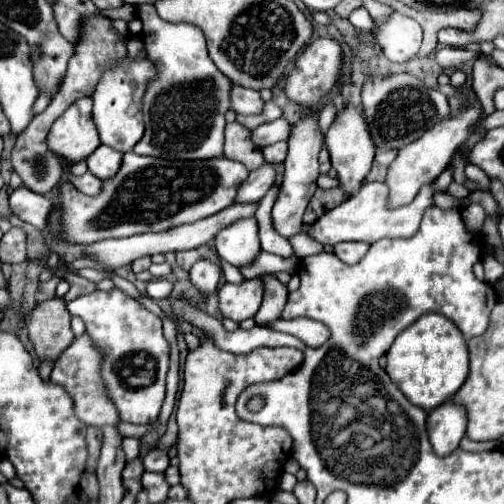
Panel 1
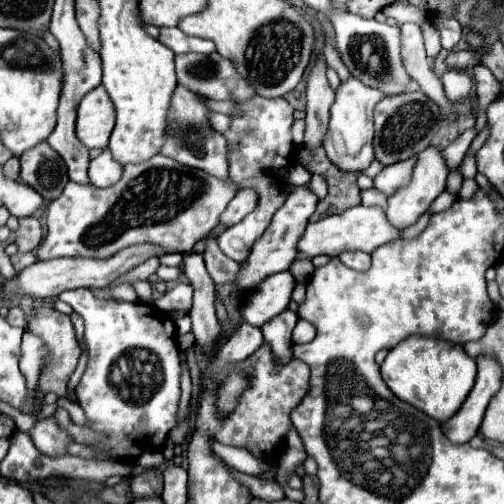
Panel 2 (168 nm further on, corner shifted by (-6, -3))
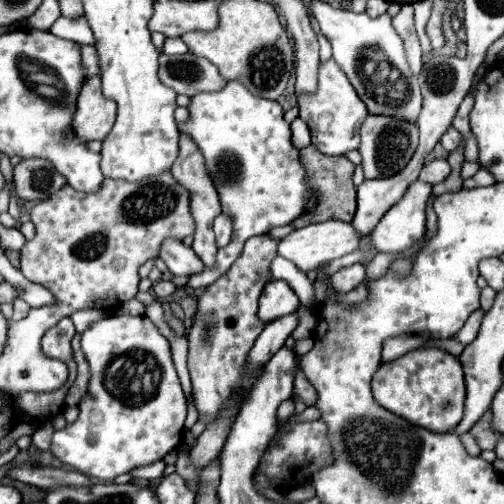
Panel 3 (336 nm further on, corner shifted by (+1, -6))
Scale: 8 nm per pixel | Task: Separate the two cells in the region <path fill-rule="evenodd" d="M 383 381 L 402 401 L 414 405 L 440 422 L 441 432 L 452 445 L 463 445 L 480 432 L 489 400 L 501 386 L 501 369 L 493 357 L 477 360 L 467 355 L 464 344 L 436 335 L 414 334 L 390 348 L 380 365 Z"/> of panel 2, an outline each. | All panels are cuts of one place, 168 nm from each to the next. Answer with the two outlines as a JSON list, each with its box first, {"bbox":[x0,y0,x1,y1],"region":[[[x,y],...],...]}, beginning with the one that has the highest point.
[{"bbox":[380,334,475,422],"region":[[[414,334],[390,348],[380,365],[383,381],[402,401],[414,405],[432,419],[445,422],[459,410],[474,385],[475,359],[467,355],[464,344],[452,343],[436,335]]]},{"bbox":[440,357,501,445],"region":[[[477,357],[477,375],[471,391],[453,417],[440,422],[441,432],[452,445],[463,445],[480,432],[489,400],[501,386],[501,369],[493,357]]]}]

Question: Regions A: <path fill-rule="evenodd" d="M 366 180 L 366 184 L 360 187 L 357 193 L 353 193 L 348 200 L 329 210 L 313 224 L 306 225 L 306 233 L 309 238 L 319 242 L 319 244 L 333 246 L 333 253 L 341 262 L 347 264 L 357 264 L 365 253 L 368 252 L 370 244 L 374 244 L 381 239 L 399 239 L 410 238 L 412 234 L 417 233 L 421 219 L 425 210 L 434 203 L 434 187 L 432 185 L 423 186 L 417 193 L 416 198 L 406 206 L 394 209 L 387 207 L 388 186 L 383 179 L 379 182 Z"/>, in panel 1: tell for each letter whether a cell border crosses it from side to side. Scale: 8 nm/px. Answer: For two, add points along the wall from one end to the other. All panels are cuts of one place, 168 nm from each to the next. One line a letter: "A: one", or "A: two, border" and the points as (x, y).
A: two, border (369, 244), (365, 241), (345, 240), (340, 241), (334, 247)

